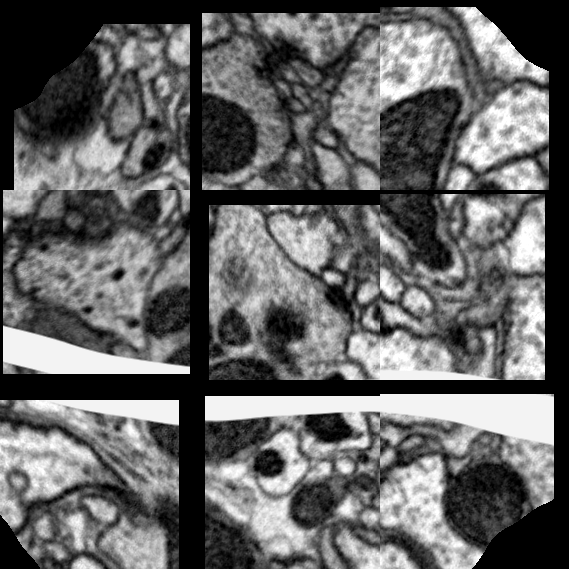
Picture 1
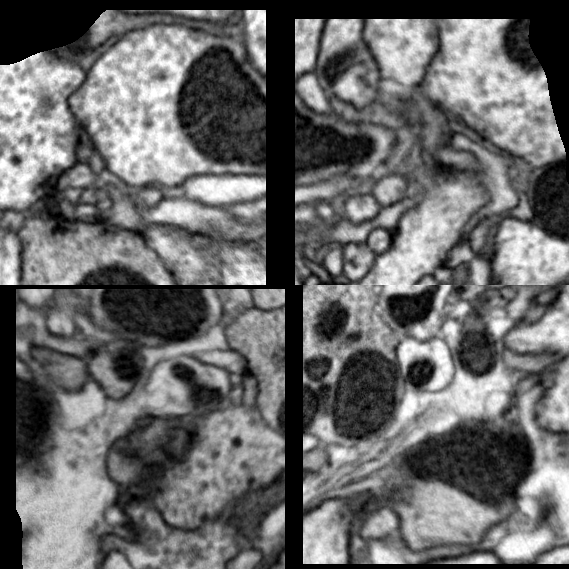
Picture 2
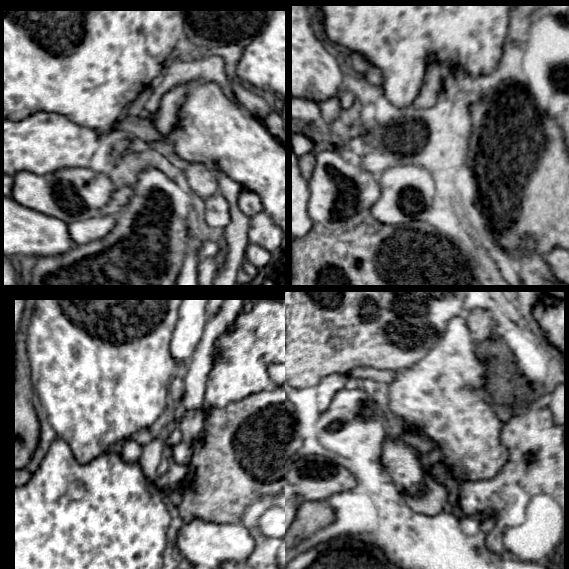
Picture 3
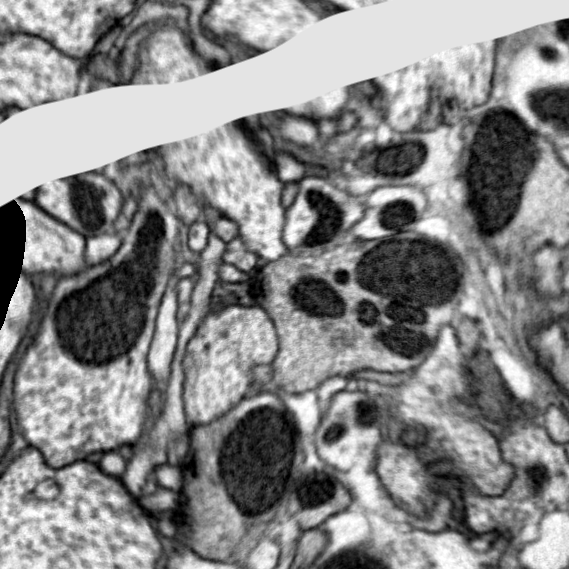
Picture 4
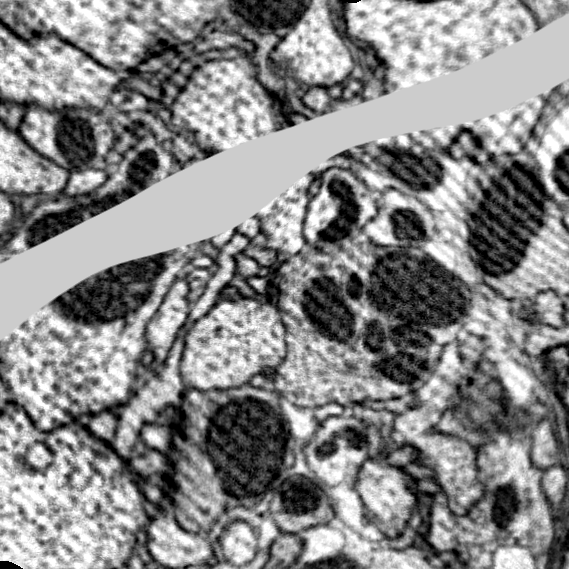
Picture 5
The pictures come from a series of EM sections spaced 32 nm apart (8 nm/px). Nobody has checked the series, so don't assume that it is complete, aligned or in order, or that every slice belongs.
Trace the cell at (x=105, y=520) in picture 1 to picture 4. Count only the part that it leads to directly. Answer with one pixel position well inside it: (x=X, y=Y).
(x=548, y=266)

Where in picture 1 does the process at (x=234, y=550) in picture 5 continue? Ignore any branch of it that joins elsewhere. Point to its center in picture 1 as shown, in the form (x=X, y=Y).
(x=161, y=85)

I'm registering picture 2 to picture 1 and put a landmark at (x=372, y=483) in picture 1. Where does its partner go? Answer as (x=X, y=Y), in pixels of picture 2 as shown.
(x=488, y=291)

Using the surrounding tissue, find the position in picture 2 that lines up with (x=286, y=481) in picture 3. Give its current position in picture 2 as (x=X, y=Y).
(x=107, y=339)

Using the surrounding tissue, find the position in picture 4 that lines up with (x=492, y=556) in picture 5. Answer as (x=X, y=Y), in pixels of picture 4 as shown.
(x=535, y=528)

